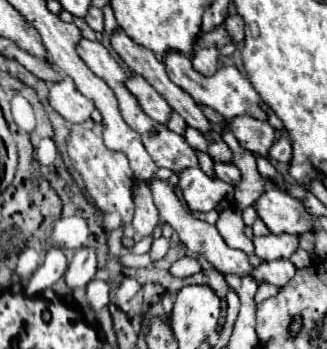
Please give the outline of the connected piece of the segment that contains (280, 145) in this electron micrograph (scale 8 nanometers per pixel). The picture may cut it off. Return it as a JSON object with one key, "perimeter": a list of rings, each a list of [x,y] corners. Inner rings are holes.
{"perimeter":[[[288,137],[274,139],[274,143],[272,143],[270,151],[268,151],[268,157],[276,159],[276,161],[282,161],[282,163],[288,163],[290,157],[292,157],[292,147],[290,147]]]}

